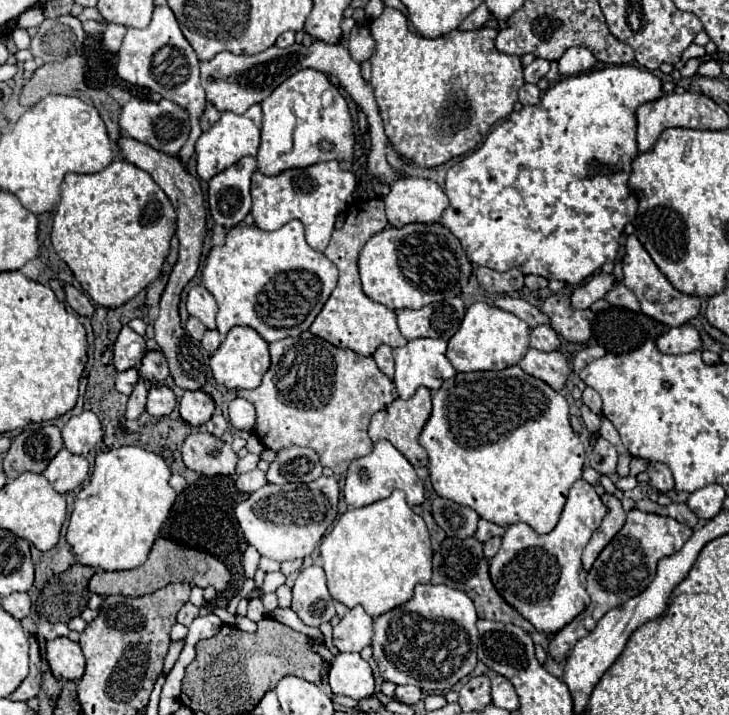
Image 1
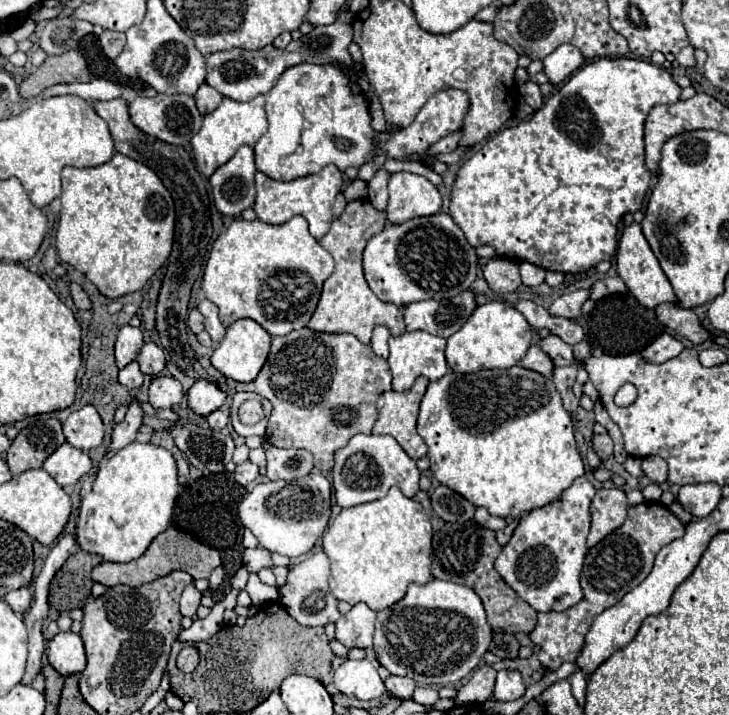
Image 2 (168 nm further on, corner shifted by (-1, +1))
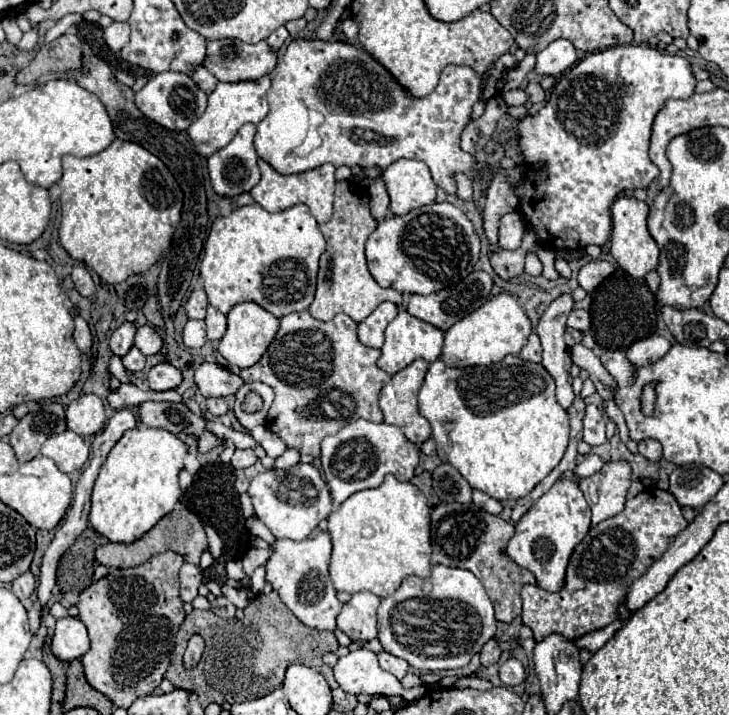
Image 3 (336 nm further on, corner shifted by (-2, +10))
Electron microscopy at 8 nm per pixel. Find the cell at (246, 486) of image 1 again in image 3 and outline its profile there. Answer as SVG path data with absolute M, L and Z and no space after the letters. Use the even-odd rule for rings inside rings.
M237 449L235 453L233 453L233 457L231 457L231 465L235 467L235 469L247 469L247 467L251 467L253 463L257 461L257 455L253 453L253 449Z

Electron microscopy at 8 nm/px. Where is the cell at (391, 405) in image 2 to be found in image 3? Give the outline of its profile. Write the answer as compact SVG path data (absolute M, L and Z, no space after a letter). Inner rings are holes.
M421 359L413 361L409 367L401 369L399 373L395 373L393 379L381 389L381 395L379 395L379 405L381 405L381 411L383 411L383 421L389 423L389 425L397 425L403 431L403 435L411 443L417 443L417 445L421 445L423 441L427 441L431 437L429 423L417 411L417 393L419 393L421 385L423 385L427 369L429 369L427 361L421 361Z

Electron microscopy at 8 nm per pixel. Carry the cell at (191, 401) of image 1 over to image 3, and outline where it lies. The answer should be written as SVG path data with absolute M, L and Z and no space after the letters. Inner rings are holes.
M203 363L195 369L195 385L199 393L209 397L229 397L235 395L235 391L243 385L241 377L231 373L229 369L215 365L215 363Z

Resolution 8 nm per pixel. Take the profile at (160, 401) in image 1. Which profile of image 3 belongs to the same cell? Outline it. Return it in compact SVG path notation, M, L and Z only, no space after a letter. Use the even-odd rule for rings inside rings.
M159 363L149 371L147 381L153 391L169 391L169 389L177 389L183 377L181 377L181 371L171 363Z

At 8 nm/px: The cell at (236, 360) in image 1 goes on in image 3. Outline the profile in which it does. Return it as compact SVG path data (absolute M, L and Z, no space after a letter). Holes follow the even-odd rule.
M239 303L227 315L227 333L217 343L217 351L235 367L253 367L273 341L277 329L279 319L275 319L269 311L261 309L257 303Z

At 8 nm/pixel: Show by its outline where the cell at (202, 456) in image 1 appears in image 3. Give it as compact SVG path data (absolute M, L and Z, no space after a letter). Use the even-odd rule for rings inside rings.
M141 403L139 405L141 423L147 427L161 427L171 433L185 433L197 437L199 453L209 453L211 449L223 447L225 439L211 433L205 425L205 419L193 415L183 403Z

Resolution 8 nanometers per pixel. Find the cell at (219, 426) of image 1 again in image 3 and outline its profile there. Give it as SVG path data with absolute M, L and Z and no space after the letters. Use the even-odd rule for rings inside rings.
M207 399L207 409L215 415L215 417L219 417L219 415L225 415L227 413L227 401L225 399Z

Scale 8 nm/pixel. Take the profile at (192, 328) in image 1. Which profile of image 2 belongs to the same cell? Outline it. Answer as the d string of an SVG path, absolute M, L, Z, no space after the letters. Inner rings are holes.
M192 308L188 314L188 326L194 334L200 334L204 330L204 316L198 312L198 308Z

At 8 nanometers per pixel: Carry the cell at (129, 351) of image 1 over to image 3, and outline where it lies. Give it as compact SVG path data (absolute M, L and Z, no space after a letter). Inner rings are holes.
M125 321L119 329L113 331L111 339L109 339L109 345L111 345L111 351L117 355L117 357L125 357L127 351L133 347L133 339L135 339L135 325Z

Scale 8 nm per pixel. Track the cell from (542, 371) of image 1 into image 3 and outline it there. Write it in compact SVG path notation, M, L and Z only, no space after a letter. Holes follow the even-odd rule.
M531 333L531 337L529 337L529 343L527 343L527 345L521 349L519 357L521 357L521 359L525 359L525 361L539 363L539 361L541 361L541 353L543 353L543 349L541 349L539 337L537 337L535 333Z

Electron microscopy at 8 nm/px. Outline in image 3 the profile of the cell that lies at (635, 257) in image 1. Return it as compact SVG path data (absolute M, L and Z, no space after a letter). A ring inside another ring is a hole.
M619 197L611 205L611 215L613 215L611 255L615 257L619 267L635 279L645 279L647 273L657 271L657 267L659 267L659 247L647 231L647 213L649 213L647 203L629 199L629 197Z

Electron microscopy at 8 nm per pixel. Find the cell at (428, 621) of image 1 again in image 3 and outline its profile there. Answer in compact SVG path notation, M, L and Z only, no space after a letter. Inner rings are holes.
M435 565L429 579L405 577L401 587L381 599L377 609L383 649L405 659L417 671L449 671L465 667L495 637L497 621L481 581L467 569Z

